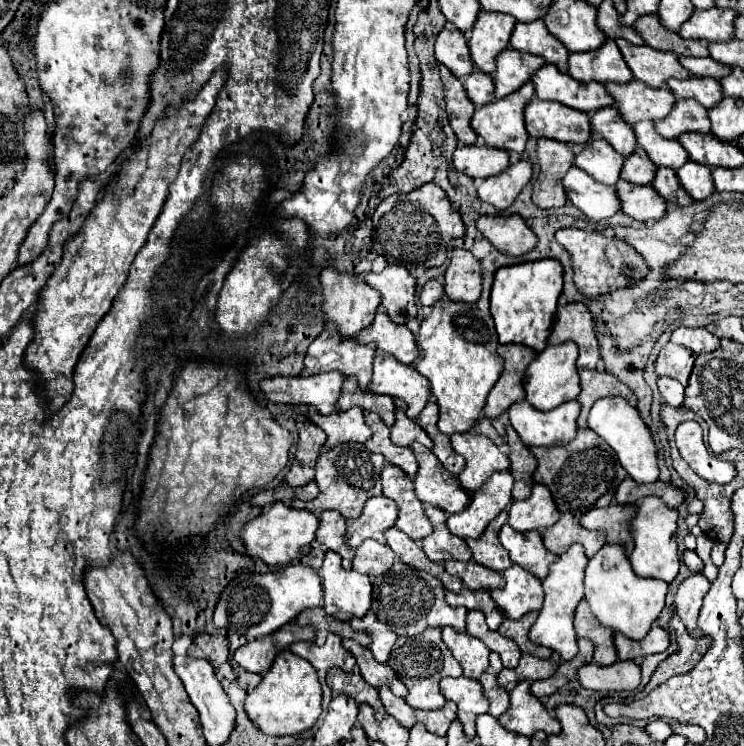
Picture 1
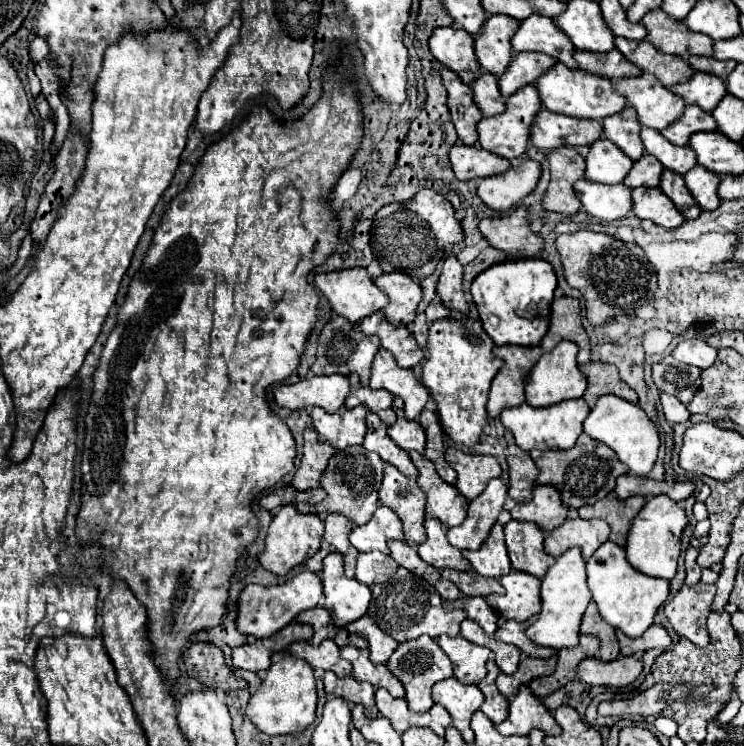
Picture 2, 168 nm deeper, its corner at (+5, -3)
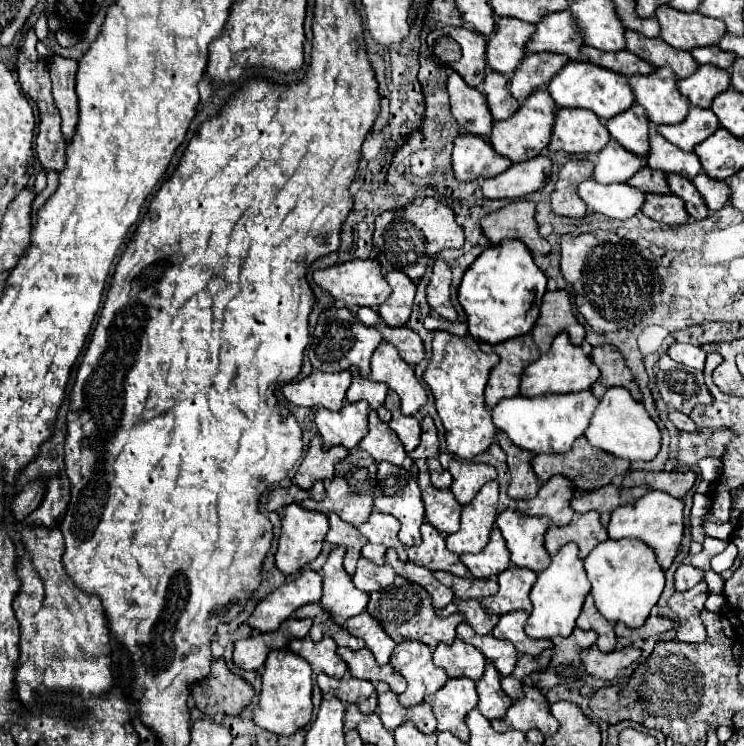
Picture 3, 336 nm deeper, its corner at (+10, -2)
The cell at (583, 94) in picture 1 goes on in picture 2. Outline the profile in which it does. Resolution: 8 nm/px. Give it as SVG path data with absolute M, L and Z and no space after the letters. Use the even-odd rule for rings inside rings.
M556 63L534 85L540 91L540 99L542 99L544 107L554 113L564 113L564 115L572 115L572 117L580 117L578 113L586 113L584 117L604 119L604 117L620 113L626 107L626 99L622 99L622 95L614 91L610 79L592 75L582 69L566 69L562 63Z

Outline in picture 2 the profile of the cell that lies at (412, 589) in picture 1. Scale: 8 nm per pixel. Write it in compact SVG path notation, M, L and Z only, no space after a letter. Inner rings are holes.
M402 567L396 571L390 583L386 583L386 587L384 585L372 587L372 603L368 607L368 615L376 621L376 625L382 631L386 631L398 643L416 639L420 635L436 639L446 633L450 637L456 637L460 633L460 623L466 619L464 611L444 611L442 597L436 593L436 589Z

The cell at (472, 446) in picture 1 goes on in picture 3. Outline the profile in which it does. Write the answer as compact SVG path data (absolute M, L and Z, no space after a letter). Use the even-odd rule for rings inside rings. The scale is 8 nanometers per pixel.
M443 452L439 460L441 460L441 466L453 476L451 492L455 494L459 504L469 504L485 482L497 478L497 470L483 462L459 460L449 452Z

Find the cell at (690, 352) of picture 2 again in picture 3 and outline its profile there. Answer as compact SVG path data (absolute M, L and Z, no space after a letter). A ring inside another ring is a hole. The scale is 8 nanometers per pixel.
M673 344L667 350L667 354L673 360L677 360L677 362L681 362L685 366L691 366L695 370L703 370L705 368L705 356L707 354L699 346L693 346L693 344Z

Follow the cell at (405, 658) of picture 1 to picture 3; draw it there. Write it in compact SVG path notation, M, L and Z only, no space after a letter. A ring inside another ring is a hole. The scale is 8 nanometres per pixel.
M421 642L397 644L389 664L407 680L407 690L399 696L399 704L405 708L421 704L427 694L437 692L447 682L445 670L433 664L429 646Z

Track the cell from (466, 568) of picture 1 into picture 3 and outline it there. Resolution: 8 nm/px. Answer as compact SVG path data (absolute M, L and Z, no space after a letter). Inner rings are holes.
M435 572L435 578L453 588L455 592L455 598L461 598L461 600L481 600L485 596L493 596L497 594L499 586L495 580L477 580L477 578L471 578L471 576L465 576L465 578L457 578L455 574L449 574L449 572Z

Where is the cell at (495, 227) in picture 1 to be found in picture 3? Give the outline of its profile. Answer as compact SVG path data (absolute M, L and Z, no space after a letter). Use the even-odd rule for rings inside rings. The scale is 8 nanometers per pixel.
M511 202L505 208L481 218L481 230L491 244L501 244L503 240L521 240L533 256L547 254L549 244L545 242L545 238L539 236L533 214L533 202Z

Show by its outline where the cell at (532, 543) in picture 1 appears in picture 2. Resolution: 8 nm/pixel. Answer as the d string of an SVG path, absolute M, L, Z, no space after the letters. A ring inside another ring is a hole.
M512 519L504 525L504 533L512 567L542 579L556 561L552 555L544 553L544 531L536 523Z

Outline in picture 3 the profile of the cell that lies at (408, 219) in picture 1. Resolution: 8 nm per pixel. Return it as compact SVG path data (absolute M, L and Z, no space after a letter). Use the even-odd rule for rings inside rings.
M427 196L403 208L395 208L395 210L387 210L379 214L375 220L373 246L379 250L375 260L381 264L385 272L401 270L411 280L419 280L425 274L429 260L437 252L445 248L463 246L463 228L455 222L455 214L447 204L443 204L437 198Z

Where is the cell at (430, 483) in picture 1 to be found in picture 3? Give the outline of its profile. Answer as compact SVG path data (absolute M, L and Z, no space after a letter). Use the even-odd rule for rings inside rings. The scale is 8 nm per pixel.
M415 460L415 466L419 468L417 482L419 482L423 504L425 504L425 520L443 534L457 532L461 504L455 500L451 490L437 490L429 482L429 468L423 460Z

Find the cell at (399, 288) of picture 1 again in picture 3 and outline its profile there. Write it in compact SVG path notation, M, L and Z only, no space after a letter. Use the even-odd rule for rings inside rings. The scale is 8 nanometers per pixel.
M395 270L387 272L385 280L391 286L391 296L379 306L381 318L389 326L405 326L409 316L411 316L411 304L415 298L415 284L407 278L407 274Z

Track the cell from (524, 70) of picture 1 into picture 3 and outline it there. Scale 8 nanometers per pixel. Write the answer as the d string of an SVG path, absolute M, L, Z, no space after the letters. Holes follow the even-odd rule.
M541 52L541 54L525 54L521 64L509 78L509 92L517 102L523 102L531 90L545 86L561 66L569 62L567 56Z

